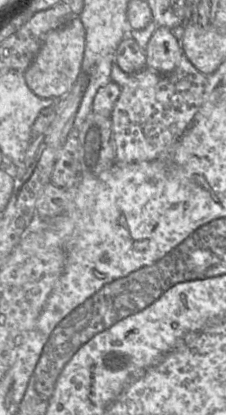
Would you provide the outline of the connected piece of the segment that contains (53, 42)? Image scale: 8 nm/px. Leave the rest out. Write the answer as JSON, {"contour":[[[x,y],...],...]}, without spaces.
{"contour":[[[78,16],[72,17],[62,27],[50,31],[34,60],[24,72],[30,90],[40,98],[58,100],[66,95],[81,73],[84,49],[85,29]]]}

